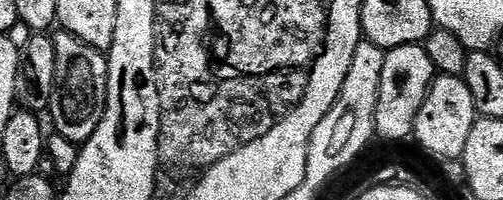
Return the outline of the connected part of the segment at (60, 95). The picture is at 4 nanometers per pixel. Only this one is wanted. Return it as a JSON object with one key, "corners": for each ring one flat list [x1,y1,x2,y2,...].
{"corners":[[58,30,56,34,52,36,55,45,55,85,47,115,48,118,53,118,52,130,56,134,67,137,67,141,72,143,84,145,95,133,95,129,99,129,99,121,105,112,109,88,109,60,106,52,87,45,87,41,79,41,79,37,75,37,70,31]]}

